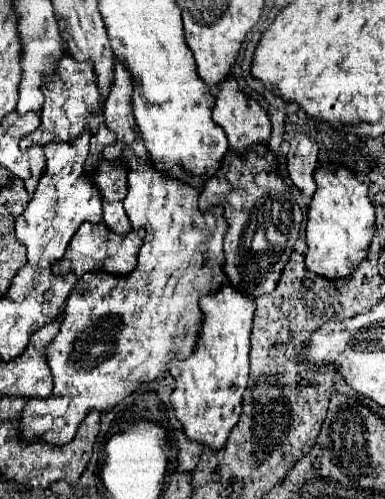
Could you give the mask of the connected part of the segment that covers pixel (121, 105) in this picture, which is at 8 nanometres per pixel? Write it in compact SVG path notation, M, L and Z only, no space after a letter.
M115 58L115 80L103 104L105 120L107 120L107 126L117 134L117 144L121 148L131 148L135 156L141 158L141 156L147 156L147 150L139 136L139 128L133 116L131 96L133 96L131 72L127 70L123 60Z

